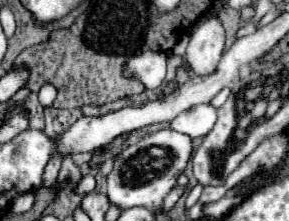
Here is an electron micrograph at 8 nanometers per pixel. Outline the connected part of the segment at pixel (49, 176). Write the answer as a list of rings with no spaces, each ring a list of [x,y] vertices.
[[[53,151],[47,165],[45,165],[45,171],[43,171],[43,183],[39,185],[39,189],[43,187],[51,187],[55,185],[57,181],[57,173],[59,173],[59,167],[61,167],[61,161],[63,161],[63,155],[59,151]]]

